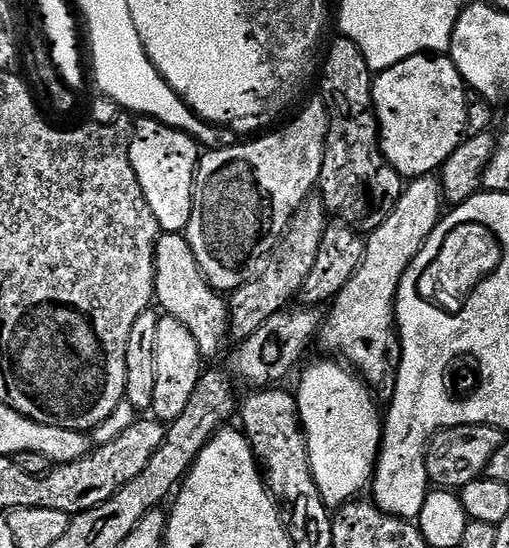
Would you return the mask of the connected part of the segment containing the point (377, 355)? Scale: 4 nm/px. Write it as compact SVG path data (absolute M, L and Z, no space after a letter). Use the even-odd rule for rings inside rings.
M426 176L423 178L414 178L402 189L399 200L395 204L395 208L387 216L387 220L383 220L383 224L379 224L379 228L368 231L367 237L365 238L365 251L363 252L363 260L359 264L359 268L355 272L355 276L351 276L351 280L347 280L347 288L343 288L343 292L339 292L339 296L333 299L331 305L328 307L327 313L324 315L321 332L319 335L319 346L325 350L330 350L330 355L336 356L338 359L344 360L356 373L360 374L366 382L369 383L370 387L378 388L381 386L380 397L385 400L392 399L395 388L397 387L397 365L401 362L401 339L397 332L397 293L399 292L399 284L403 280L403 272L407 272L409 265L415 260L415 256L419 256L419 252L423 248L423 244L431 236L433 229L437 227L438 222L443 217L443 191L441 183L436 177Z

